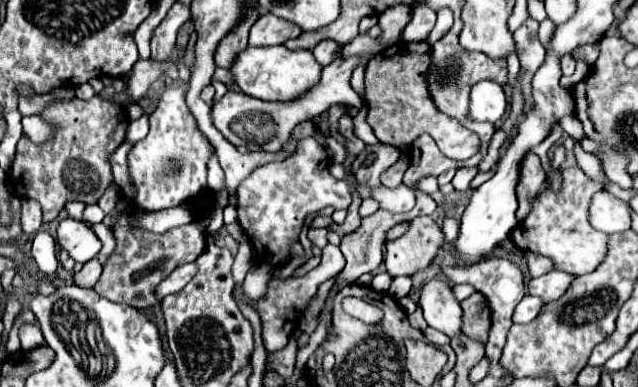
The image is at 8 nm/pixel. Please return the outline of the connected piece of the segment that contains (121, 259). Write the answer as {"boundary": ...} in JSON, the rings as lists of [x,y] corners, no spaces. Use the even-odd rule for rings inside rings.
{"boundary":[[[131,216],[121,218],[113,230],[115,230],[115,252],[107,260],[101,280],[95,284],[95,292],[109,298],[111,302],[127,304],[131,308],[151,308],[157,306],[159,300],[155,296],[157,284],[161,284],[177,266],[197,260],[197,256],[205,250],[205,234],[197,228],[197,224],[187,224],[179,228],[171,228],[165,234],[153,234],[139,228],[131,228],[129,220]]]}

